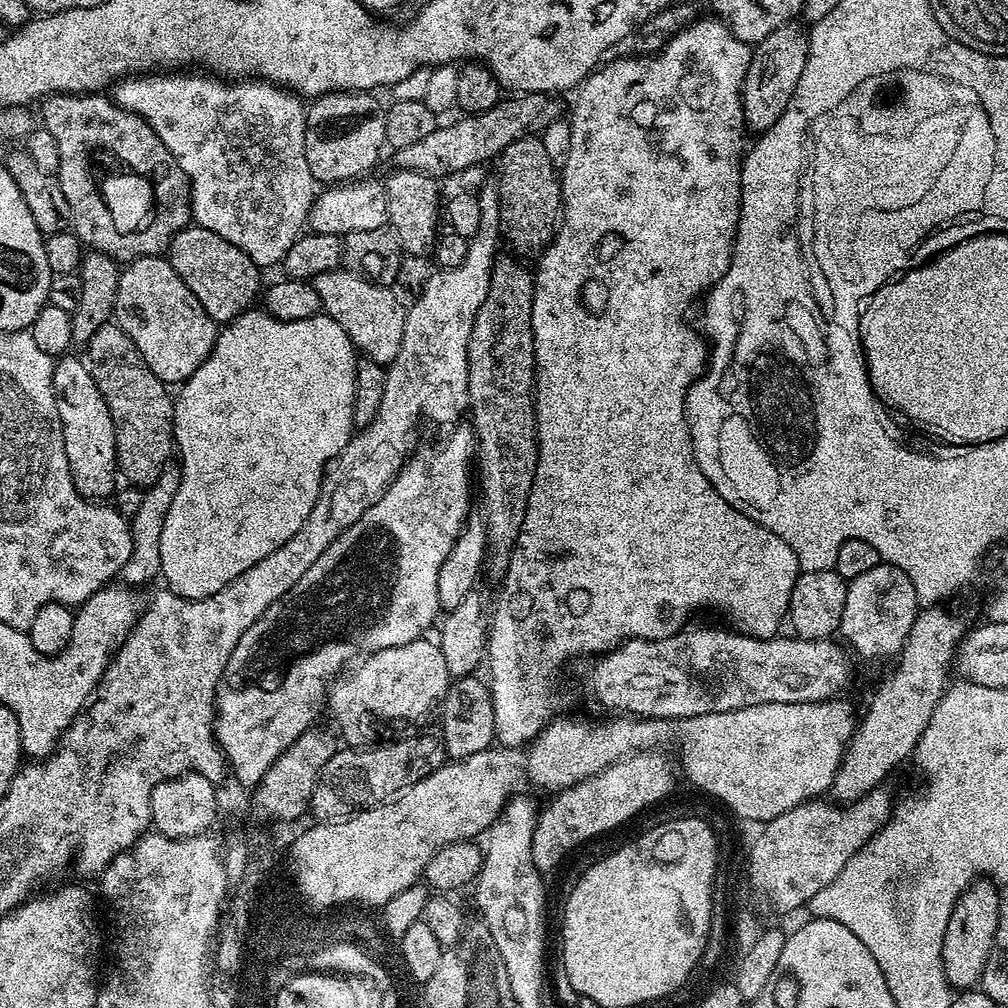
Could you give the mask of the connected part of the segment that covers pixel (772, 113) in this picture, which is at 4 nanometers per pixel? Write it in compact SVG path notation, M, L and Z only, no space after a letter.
M800 22L778 26L778 30L766 34L766 38L752 48L750 66L744 75L744 87L740 90L744 127L749 133L759 134L770 130L770 126L782 118L782 110L786 110L790 98L794 98L794 86L798 86L807 57L808 32Z

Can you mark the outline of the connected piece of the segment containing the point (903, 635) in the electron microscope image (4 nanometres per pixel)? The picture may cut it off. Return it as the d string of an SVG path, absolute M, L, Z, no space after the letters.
M881 562L874 566L874 570L866 570L866 574L858 574L858 578L847 583L839 639L853 653L856 651L868 660L880 660L883 656L895 657L908 641L916 614L922 608L914 590L914 582L910 582L910 578L906 578L906 574L902 574L902 570L898 570L893 564Z

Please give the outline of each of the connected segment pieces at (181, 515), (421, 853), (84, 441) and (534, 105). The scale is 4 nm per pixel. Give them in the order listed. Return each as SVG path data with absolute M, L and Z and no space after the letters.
M249 310L219 329L212 354L206 358L206 362L202 362L202 366L198 366L198 370L194 370L189 380L184 381L179 389L180 396L178 392L175 397L172 410L172 434L181 466L181 486L180 492L174 495L174 500L170 503L162 525L159 575L168 583L165 584L167 591L191 600L210 598L218 594L222 586L234 582L238 574L246 574L250 566L255 566L262 562L262 558L274 554L274 550L278 550L282 542L290 542L290 538L294 538L294 534L302 530L302 526L310 518L310 510L314 510L325 466L330 462L330 458L334 458L344 449L346 442L354 435L350 406L354 402L357 359L358 353L352 347L352 340L346 330L342 330L342 326L338 326L338 322L334 322L334 318L327 314L301 320L279 320L263 310Z
M493 746L478 754L470 754L470 758L441 763L429 776L422 778L422 782L410 786L386 804L357 812L347 820L316 822L313 823L313 828L305 827L290 845L292 876L296 879L297 890L317 910L336 910L339 904L383 906L390 902L394 894L402 894L402 890L423 877L424 867L438 850L459 840L475 841L479 832L480 835L487 833L517 791L520 755L519 751Z
M72 355L57 359L54 364L54 398L58 406L58 418L62 422L66 462L70 466L76 490L84 495L84 499L100 502L108 498L104 496L111 497L118 488L116 431L110 410L106 410L106 402L102 394L98 394L94 378L90 378L90 370L79 355Z
M526 92L501 99L490 110L465 115L464 120L456 120L453 124L441 123L426 138L414 142L411 146L402 146L391 154L395 167L399 170L427 172L437 178L455 177L466 166L475 164L487 165L488 160L495 161L510 142L523 136L540 134L544 128L561 119L561 97L547 92Z

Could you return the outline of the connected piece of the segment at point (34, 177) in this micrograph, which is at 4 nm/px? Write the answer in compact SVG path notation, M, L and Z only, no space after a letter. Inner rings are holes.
M53 94L39 105L38 116L42 126L50 130L56 140L64 140L64 144L58 144L60 184L53 173L41 170L26 150L9 154L6 161L8 173L10 178L14 178L14 186L22 190L22 199L30 209L30 214L34 214L34 222L45 237L65 231L70 225L81 245L106 254L117 262L131 262L143 256L167 253L168 243L174 234L189 227L192 220L192 192L188 189L188 179L182 166L178 166L174 154L166 150L162 138L154 134L149 124L137 112L128 112L113 99L108 97L107 100L106 97L104 94ZM66 136L84 136L98 148L100 144L110 146L118 158L134 166L130 170L132 174L150 176L152 188L144 230L136 228L132 234L122 236L108 222L106 210L98 210L98 206L82 206L82 180L76 180L76 172L82 174L82 146L66 146ZM71 220L72 224L68 224Z

